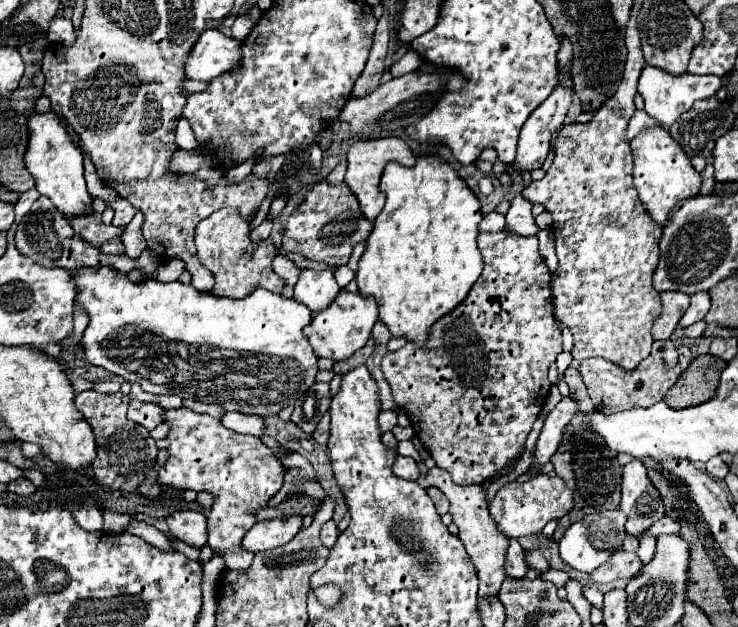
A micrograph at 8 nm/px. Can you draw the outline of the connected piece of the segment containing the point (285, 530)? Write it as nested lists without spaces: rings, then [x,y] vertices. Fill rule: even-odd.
[[[290,515],[284,519],[270,519],[256,523],[242,539],[242,549],[250,553],[268,551],[286,545],[302,527],[302,515]]]

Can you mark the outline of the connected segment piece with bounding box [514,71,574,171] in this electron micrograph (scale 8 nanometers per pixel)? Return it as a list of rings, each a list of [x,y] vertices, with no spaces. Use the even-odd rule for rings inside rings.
[[[558,71],[558,83],[556,87],[552,89],[552,93],[548,95],[546,101],[542,101],[532,113],[530,117],[526,119],[522,131],[520,131],[520,141],[518,141],[518,153],[516,153],[516,161],[514,165],[520,167],[520,169],[526,169],[526,171],[532,171],[536,167],[542,167],[544,159],[548,157],[550,153],[550,141],[552,141],[552,135],[564,125],[564,117],[570,109],[570,103],[572,103],[572,97],[574,97],[574,87],[572,87],[572,73],[570,71]]]

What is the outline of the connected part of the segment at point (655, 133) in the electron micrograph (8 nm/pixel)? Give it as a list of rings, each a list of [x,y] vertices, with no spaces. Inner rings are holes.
[[[660,125],[646,127],[644,131],[640,131],[632,139],[630,147],[634,157],[634,185],[640,193],[640,201],[644,203],[652,219],[664,225],[668,219],[668,211],[672,209],[676,201],[698,195],[700,183],[702,183],[700,173],[694,171],[688,155],[682,151],[682,147],[678,147],[678,143],[672,139],[668,129]]]

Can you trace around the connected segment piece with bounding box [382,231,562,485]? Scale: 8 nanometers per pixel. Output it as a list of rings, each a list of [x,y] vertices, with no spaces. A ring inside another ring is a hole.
[[[508,231],[482,233],[482,235],[478,235],[478,249],[484,257],[484,271],[478,277],[478,281],[472,285],[470,295],[456,309],[442,315],[430,327],[430,333],[428,333],[424,345],[410,341],[402,349],[398,349],[394,353],[386,353],[382,359],[382,373],[384,373],[384,379],[390,383],[394,403],[408,415],[412,427],[416,429],[416,435],[420,437],[420,441],[424,443],[426,451],[436,461],[436,465],[440,469],[448,471],[450,477],[454,479],[454,483],[458,483],[458,485],[484,483],[488,477],[492,477],[502,467],[506,467],[514,457],[518,457],[518,453],[522,451],[526,437],[528,437],[528,433],[530,433],[530,429],[532,429],[532,425],[534,425],[534,421],[546,401],[546,395],[550,391],[548,367],[556,361],[558,353],[562,353],[562,335],[554,323],[554,307],[552,307],[552,295],[550,295],[550,277],[552,275],[550,275],[546,261],[538,253],[538,237],[520,237],[520,235],[512,235]]]

